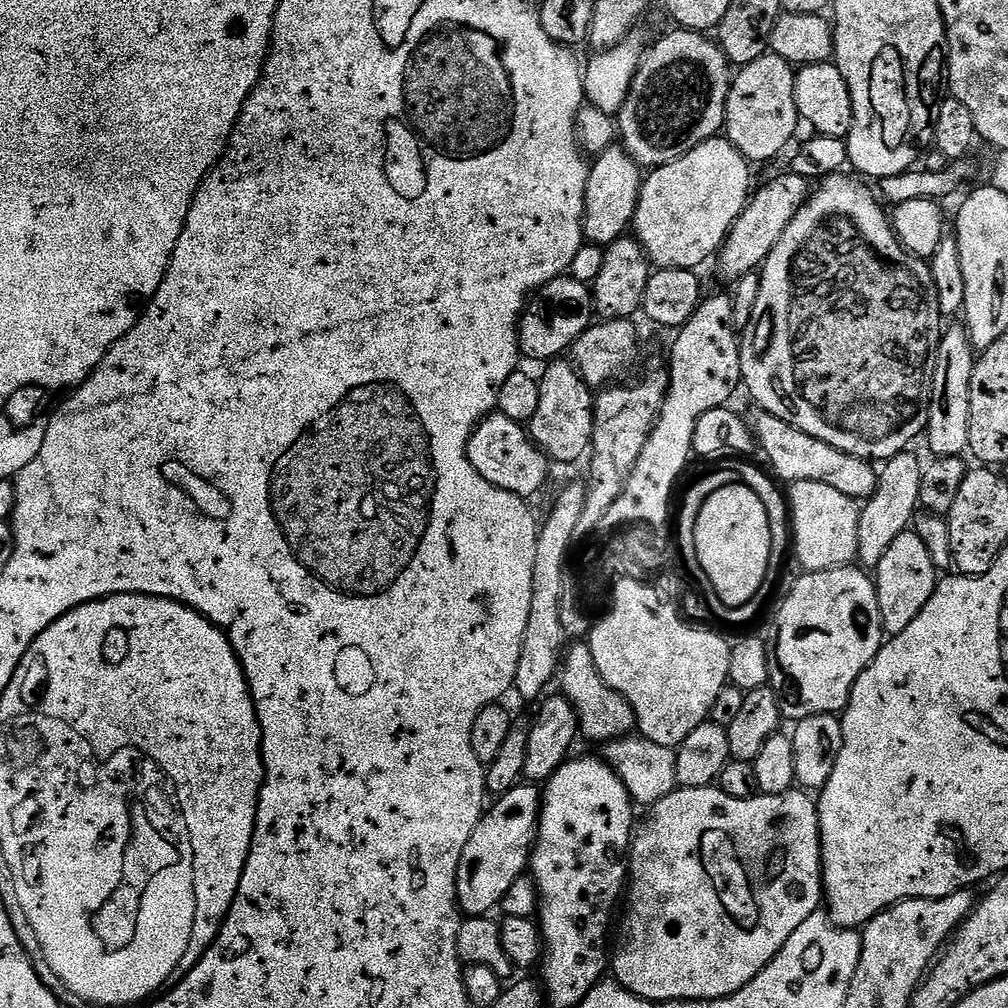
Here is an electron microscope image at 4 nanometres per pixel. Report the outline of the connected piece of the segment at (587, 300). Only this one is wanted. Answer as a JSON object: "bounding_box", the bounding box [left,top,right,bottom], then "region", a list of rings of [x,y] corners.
{"bounding_box":[520,276,594,362],"region":[[[563,276],[545,284],[536,299],[537,303],[534,300],[527,305],[520,320],[520,351],[527,359],[530,357],[550,362],[569,351],[576,340],[591,327],[594,320],[592,293],[589,285],[571,276]]]}

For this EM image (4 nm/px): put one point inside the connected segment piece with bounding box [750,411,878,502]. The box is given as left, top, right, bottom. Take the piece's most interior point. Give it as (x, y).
(796, 456)

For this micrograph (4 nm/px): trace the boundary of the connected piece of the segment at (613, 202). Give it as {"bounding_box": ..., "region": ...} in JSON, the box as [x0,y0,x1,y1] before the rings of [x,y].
{"bounding_box":[584,146,641,246],"region":[[[611,146],[591,161],[584,203],[584,239],[587,243],[607,246],[629,231],[636,218],[641,183],[641,165],[622,146]]]}

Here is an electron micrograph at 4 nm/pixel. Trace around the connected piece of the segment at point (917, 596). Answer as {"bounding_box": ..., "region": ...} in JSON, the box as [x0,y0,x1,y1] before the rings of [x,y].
{"bounding_box":[874,530,938,637],"region":[[[915,530],[898,534],[890,545],[890,550],[882,557],[882,562],[874,570],[876,593],[878,594],[878,610],[882,614],[882,626],[889,637],[902,634],[918,614],[922,614],[922,606],[930,602],[930,594],[934,594],[938,583],[938,569],[930,558],[930,550],[926,550],[922,538],[918,538]]]}

